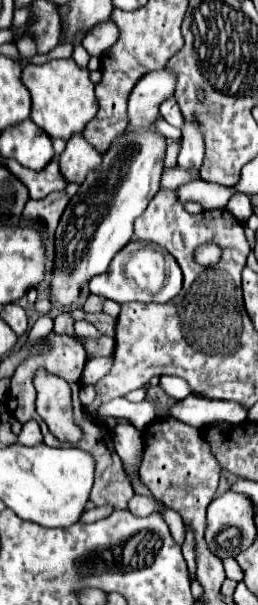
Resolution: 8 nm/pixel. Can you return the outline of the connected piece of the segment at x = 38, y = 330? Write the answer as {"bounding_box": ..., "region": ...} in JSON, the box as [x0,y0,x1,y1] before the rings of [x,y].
{"bounding_box":[26,314,52,343],"region":[[[52,314],[40,316],[40,318],[36,320],[36,324],[32,326],[26,343],[32,343],[34,340],[37,340],[37,338],[40,338],[40,336],[46,336],[46,334],[50,334],[50,332],[52,332]]]}

